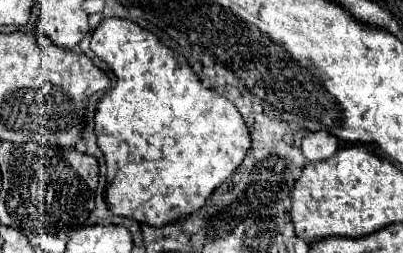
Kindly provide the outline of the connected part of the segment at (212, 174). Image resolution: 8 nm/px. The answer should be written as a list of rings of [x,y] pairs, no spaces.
[[[103,19],[91,35],[91,51],[115,73],[115,87],[97,107],[97,143],[107,163],[107,203],[115,215],[135,219],[153,227],[175,223],[201,209],[207,197],[245,159],[251,133],[237,107],[221,93],[201,85],[185,57],[165,47],[157,35],[129,19]]]

